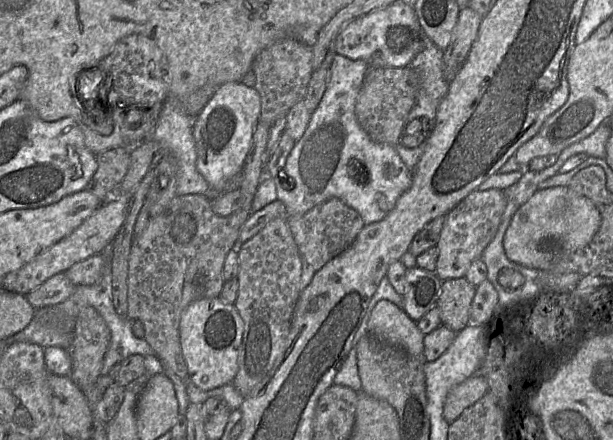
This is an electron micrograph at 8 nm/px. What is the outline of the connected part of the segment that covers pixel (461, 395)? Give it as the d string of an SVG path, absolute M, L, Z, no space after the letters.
M472 375L452 388L444 402L443 415L448 424L456 420L462 412L482 398L488 391L486 379Z

